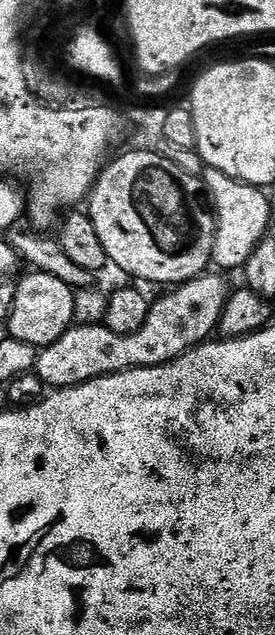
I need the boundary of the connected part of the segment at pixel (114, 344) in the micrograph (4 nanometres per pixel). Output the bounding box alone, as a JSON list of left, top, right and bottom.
[34,275,230,390]

